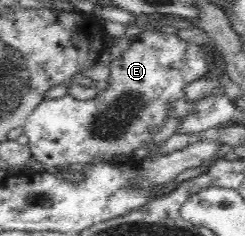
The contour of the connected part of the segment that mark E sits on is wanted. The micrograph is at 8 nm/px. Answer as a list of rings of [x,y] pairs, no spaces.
[[[144,31],[139,33],[138,35],[134,35],[131,37],[131,47],[125,51],[125,53],[121,53],[117,59],[113,59],[110,63],[110,75],[107,79],[108,86],[100,91],[97,97],[93,97],[93,99],[75,99],[71,94],[67,93],[61,98],[54,98],[49,100],[43,100],[34,110],[31,115],[27,118],[26,124],[24,125],[24,134],[28,137],[28,146],[31,150],[32,159],[35,161],[39,161],[39,163],[43,163],[45,167],[47,167],[49,172],[55,173],[56,175],[64,177],[67,181],[73,182],[81,182],[81,179],[84,177],[84,173],[82,172],[61,172],[61,167],[65,167],[65,165],[75,165],[75,163],[82,163],[87,165],[87,163],[93,163],[95,157],[102,157],[103,155],[110,155],[112,157],[120,157],[120,158],[128,158],[133,160],[133,156],[130,156],[134,150],[144,151],[149,143],[152,141],[152,137],[155,134],[153,131],[150,131],[150,128],[154,125],[163,125],[163,121],[165,121],[167,115],[168,103],[173,101],[174,99],[184,98],[184,89],[191,83],[192,81],[197,81],[203,77],[210,77],[215,72],[215,61],[219,58],[218,55],[213,53],[210,47],[205,47],[201,45],[197,45],[194,43],[190,43],[185,41],[177,34],[167,34],[158,31]]]

